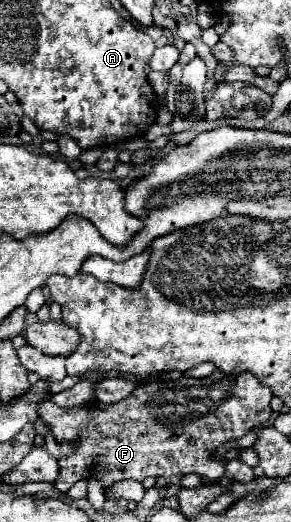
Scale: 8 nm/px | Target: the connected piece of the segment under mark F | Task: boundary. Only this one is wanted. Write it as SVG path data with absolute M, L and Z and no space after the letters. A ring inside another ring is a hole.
M213 371L209 377L195 379L181 375L175 381L155 381L135 389L127 399L119 403L89 403L83 407L67 409L63 407L63 443L79 441L81 447L75 455L65 457L59 467L63 469L63 493L79 479L99 479L103 487L109 487L121 479L137 479L145 477L173 477L199 473L209 477L211 481L219 481L223 477L223 461L213 461L211 453L223 445L225 441L243 437L247 431L263 427L269 419L269 399L273 397L271 389L261 385L253 373L239 373L237 377L227 377L223 371ZM87 471L93 475L87 477Z

